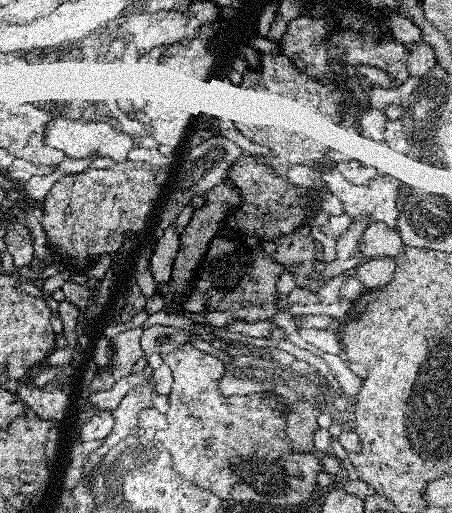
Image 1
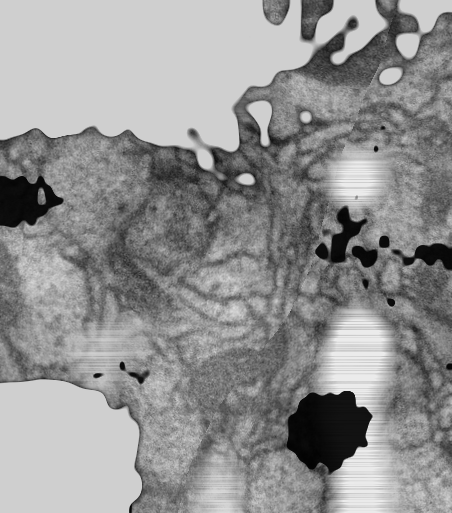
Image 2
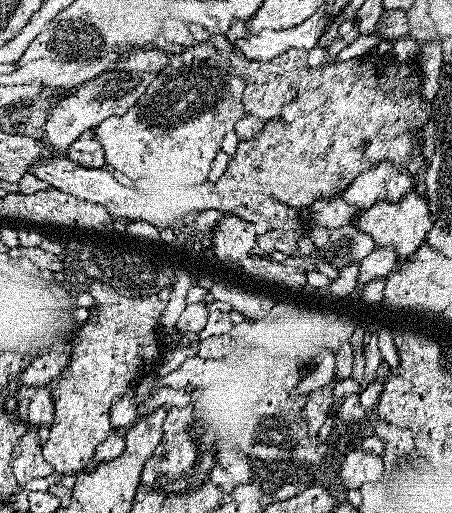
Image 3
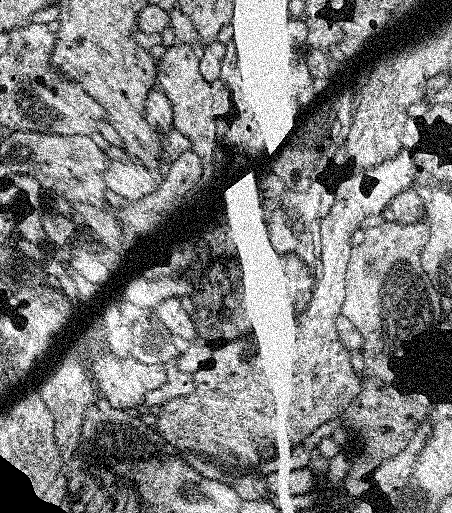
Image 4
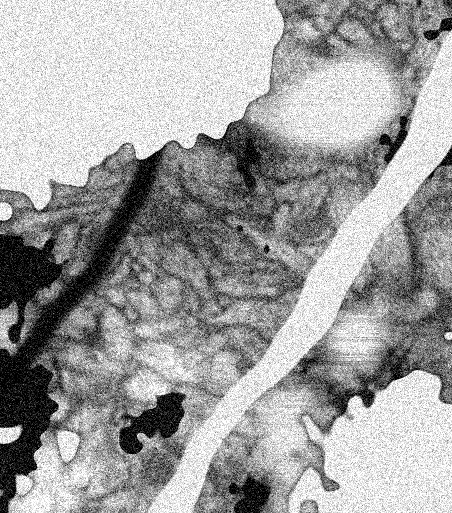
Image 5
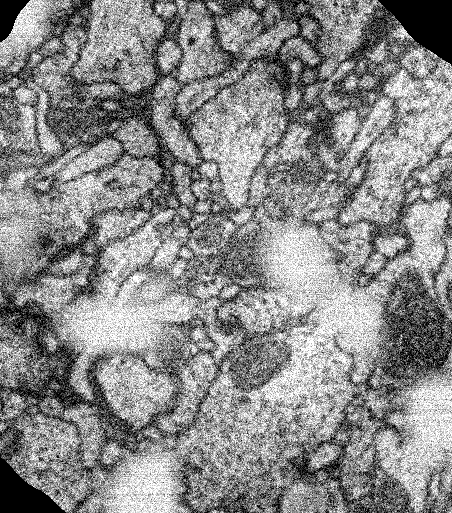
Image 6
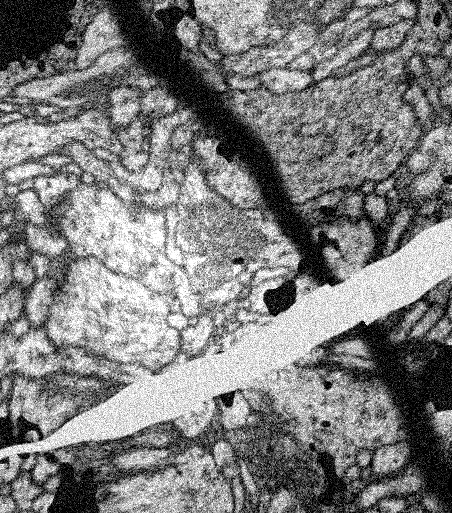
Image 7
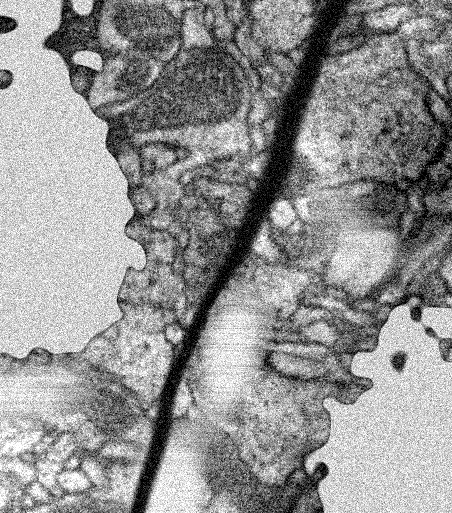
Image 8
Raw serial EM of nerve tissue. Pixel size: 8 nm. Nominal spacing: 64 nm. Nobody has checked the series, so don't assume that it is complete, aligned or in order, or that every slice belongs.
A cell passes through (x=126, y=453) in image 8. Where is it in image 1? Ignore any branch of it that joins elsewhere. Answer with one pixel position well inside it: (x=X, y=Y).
(x=102, y=424)

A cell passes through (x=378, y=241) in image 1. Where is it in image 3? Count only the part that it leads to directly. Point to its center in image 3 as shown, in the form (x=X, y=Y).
(x=382, y=262)

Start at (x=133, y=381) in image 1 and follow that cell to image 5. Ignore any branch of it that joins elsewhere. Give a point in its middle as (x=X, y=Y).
(x=180, y=366)

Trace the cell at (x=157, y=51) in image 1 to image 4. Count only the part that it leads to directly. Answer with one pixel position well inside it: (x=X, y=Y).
(x=406, y=207)

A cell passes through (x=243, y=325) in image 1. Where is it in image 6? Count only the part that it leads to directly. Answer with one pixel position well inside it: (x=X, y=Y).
(x=205, y=241)

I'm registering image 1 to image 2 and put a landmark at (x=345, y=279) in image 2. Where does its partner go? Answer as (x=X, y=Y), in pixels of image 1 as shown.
(x=151, y=375)

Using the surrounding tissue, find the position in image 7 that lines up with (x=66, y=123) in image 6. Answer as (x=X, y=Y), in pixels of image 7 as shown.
(x=266, y=466)

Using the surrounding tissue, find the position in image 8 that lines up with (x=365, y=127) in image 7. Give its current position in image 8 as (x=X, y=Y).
(x=380, y=113)

